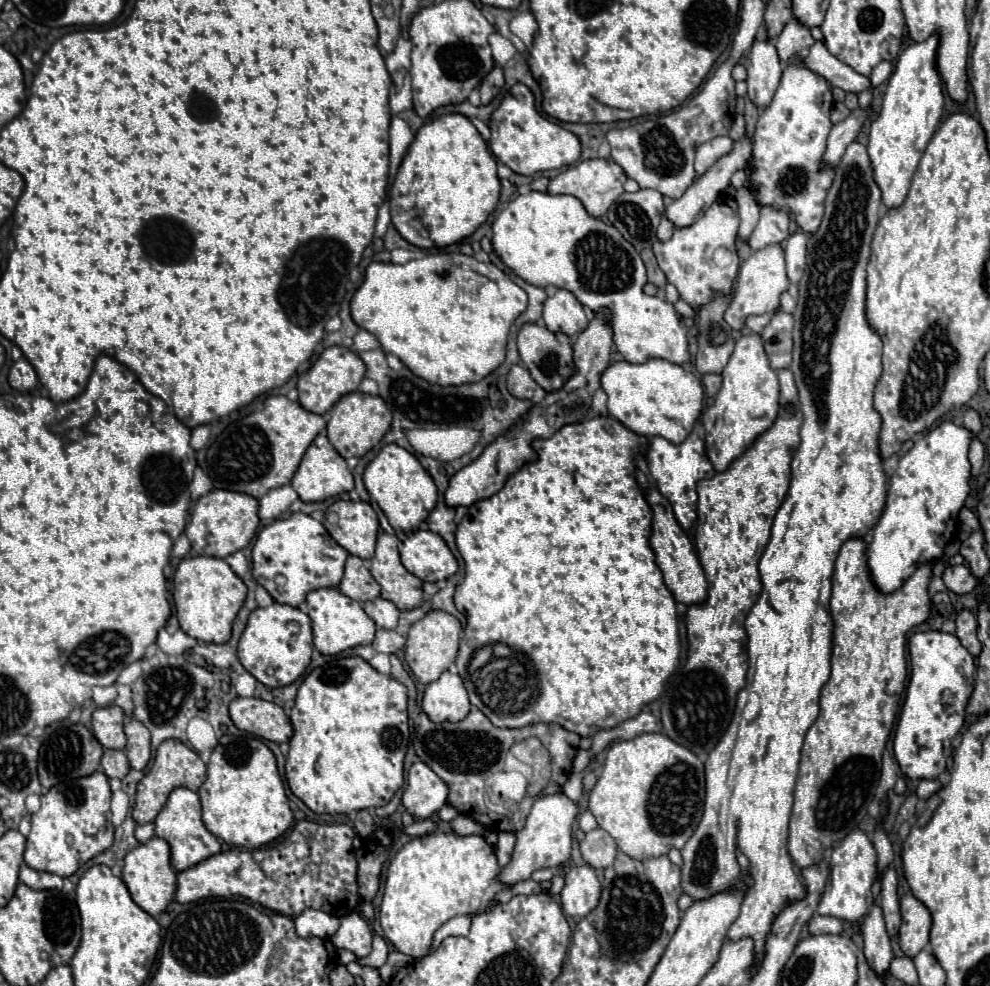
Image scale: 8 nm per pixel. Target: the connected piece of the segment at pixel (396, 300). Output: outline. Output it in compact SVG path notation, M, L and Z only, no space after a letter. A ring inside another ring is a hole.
M441 252L441 254L429 254L429 256L423 256L419 260L411 260L403 266L399 264L383 264L383 262L371 262L367 272L365 272L365 278L363 278L363 284L357 288L353 300L351 300L351 316L355 320L355 324L359 324L363 330L371 332L377 336L377 340L381 342L383 350L389 352L389 354L395 354L399 356L399 360L419 378L431 382L431 384L439 384L439 386L459 386L459 384L469 384L469 382L479 382L483 380L485 376L489 376L493 370L499 368L499 364L505 360L505 348L507 348L507 336L509 336L509 326L513 324L513 320L527 308L527 294L505 274L501 272L497 266L491 264L491 274L485 270L485 266L481 262L477 262L475 258L471 256L465 256L465 254L447 254L447 252Z

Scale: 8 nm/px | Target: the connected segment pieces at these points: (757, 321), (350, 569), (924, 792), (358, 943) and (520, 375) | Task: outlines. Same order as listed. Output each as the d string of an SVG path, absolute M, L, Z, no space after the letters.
M761 314L761 316L747 316L747 320L745 320L745 324L749 326L749 330L753 330L753 332L761 332L767 324L769 324L769 320L771 320L771 316L773 314Z
M359 556L347 558L345 574L343 574L343 580L339 584L339 590L357 602L373 600L381 592L379 584L375 582L375 578L371 576L371 572L367 568L367 562L361 560Z
M921 780L917 786L917 796L919 800L927 800L931 794L935 794L941 788L939 780Z
M353 912L341 918L341 926L331 942L337 950L345 948L351 950L357 958L365 958L371 952L371 940L373 940L373 932L367 920L361 918L357 912Z
M515 364L515 366L509 370L509 376L507 376L507 388L509 388L509 392L511 392L515 398L531 400L537 384L535 384L535 380L531 378L531 374L529 374L529 370L527 370L525 366Z

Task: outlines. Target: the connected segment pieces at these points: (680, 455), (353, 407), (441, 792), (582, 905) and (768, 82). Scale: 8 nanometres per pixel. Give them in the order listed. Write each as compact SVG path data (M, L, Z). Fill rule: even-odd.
M697 422L691 430L691 434L681 442L673 444L661 436L649 438L649 448L647 448L647 466L649 474L653 476L657 490L671 502L673 512L677 522L689 530L697 518L697 482L701 478L711 478L715 474L713 464L709 462L705 454L705 430L703 424Z
M351 392L345 394L333 408L331 408L331 418L327 422L327 438L333 444L333 448L343 456L363 456L371 448L375 448L381 438L387 434L391 426L391 410L387 408L385 400L379 396L369 396L363 392Z
M415 762L411 766L407 776L407 788L403 790L403 806L413 818L431 818L447 804L447 794L449 794L449 786L425 762Z
M573 866L565 874L565 888L561 890L561 906L567 916L585 918L601 898L601 884L595 868Z
M769 40L755 42L747 56L747 86L749 86L747 96L755 108L763 110L771 104L781 74L783 70L775 46Z

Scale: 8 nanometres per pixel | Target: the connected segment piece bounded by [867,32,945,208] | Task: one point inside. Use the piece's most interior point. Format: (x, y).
(912, 108)

